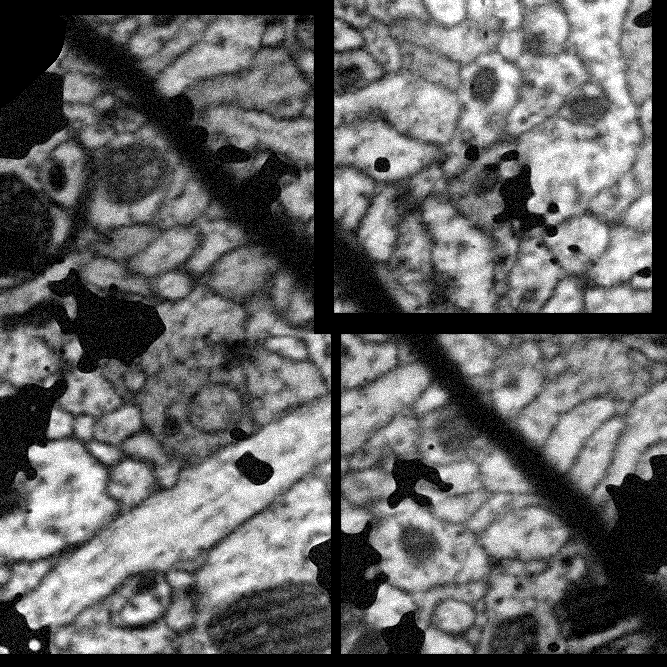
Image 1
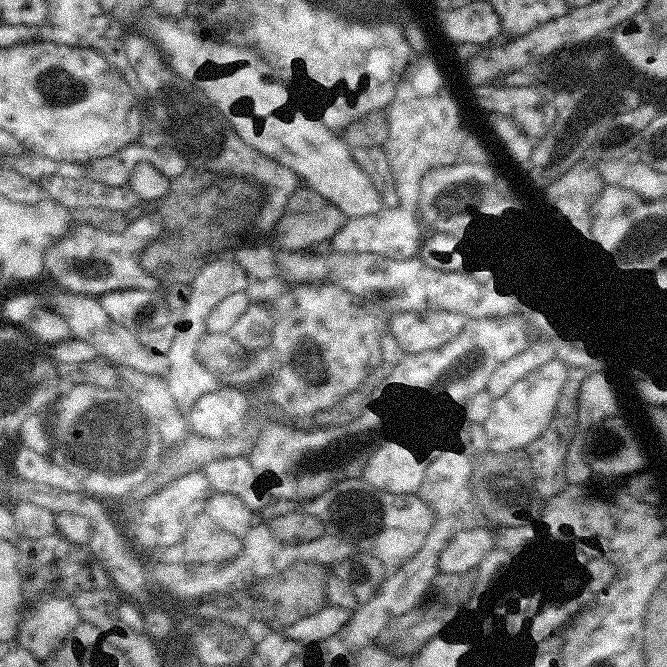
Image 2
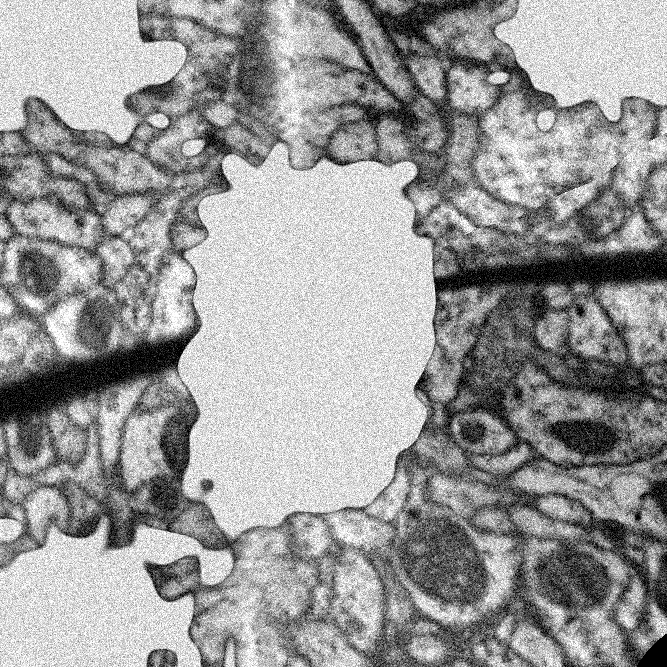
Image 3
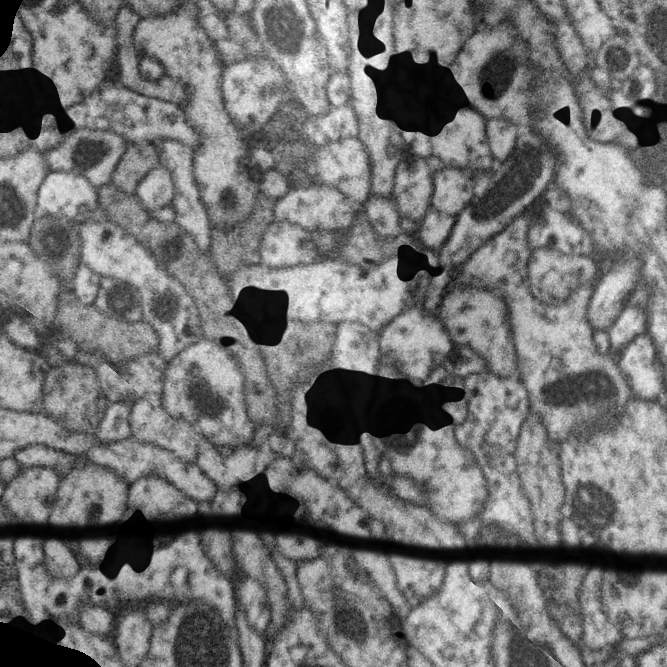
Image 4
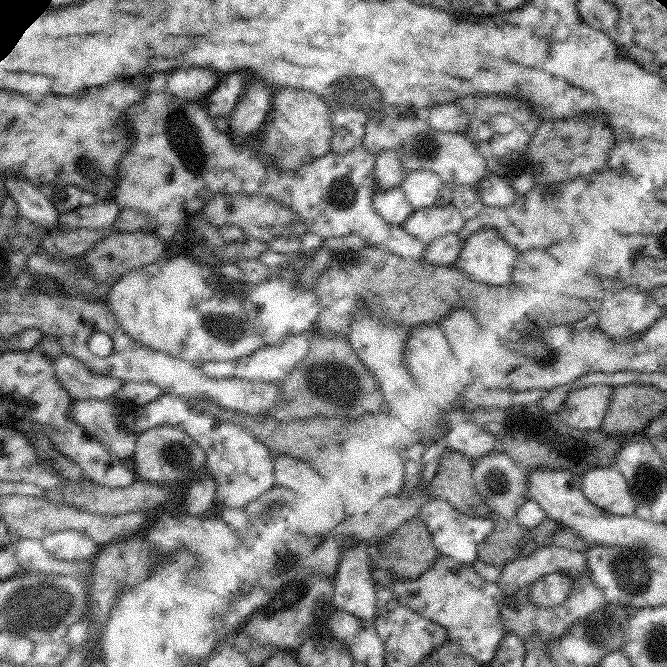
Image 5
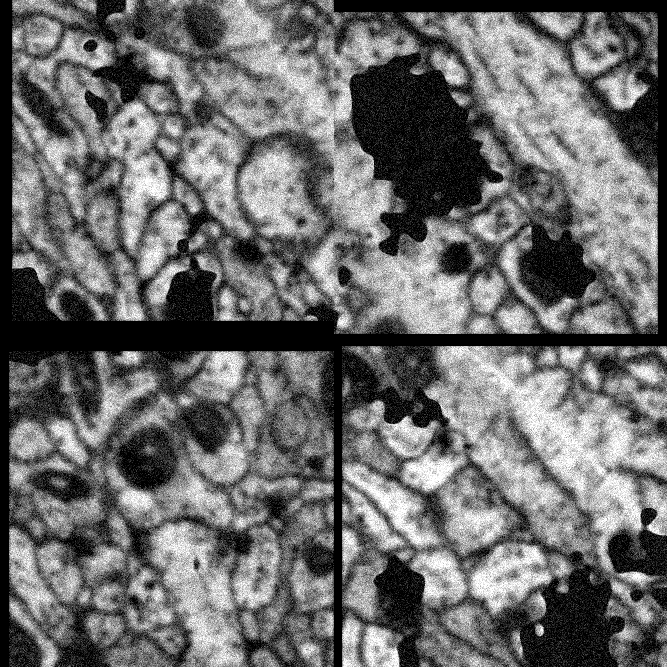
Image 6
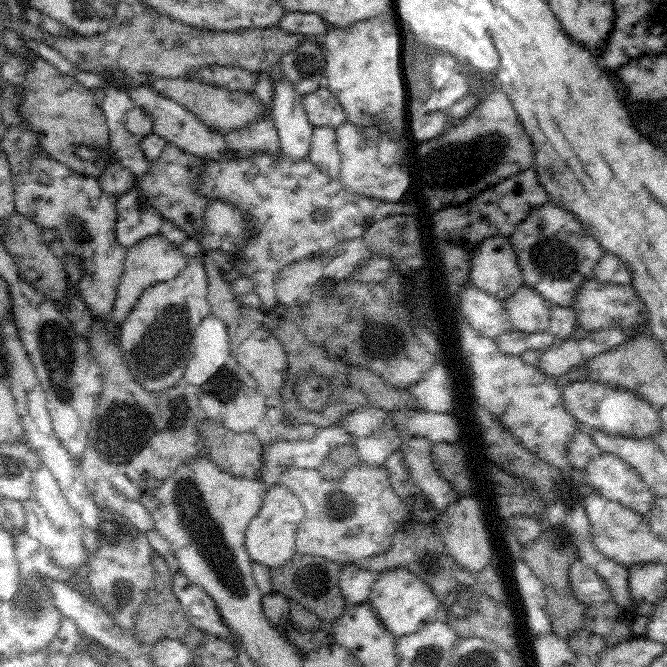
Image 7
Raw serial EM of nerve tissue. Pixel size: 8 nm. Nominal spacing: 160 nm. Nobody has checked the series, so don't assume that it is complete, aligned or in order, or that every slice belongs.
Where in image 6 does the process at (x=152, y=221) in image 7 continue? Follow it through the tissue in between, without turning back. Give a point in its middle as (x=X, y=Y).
(x=148, y=181)

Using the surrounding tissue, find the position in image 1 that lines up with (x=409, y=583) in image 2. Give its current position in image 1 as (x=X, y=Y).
(x=398, y=81)

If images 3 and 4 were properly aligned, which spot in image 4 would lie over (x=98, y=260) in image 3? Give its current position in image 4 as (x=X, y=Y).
(x=321, y=79)

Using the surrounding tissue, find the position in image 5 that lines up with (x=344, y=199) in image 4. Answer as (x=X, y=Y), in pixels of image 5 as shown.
(x=457, y=291)

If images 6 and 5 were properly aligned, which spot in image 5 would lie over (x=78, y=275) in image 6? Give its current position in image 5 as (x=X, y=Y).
(x=94, y=524)

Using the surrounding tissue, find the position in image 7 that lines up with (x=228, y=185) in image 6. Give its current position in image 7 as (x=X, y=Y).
(x=206, y=206)

